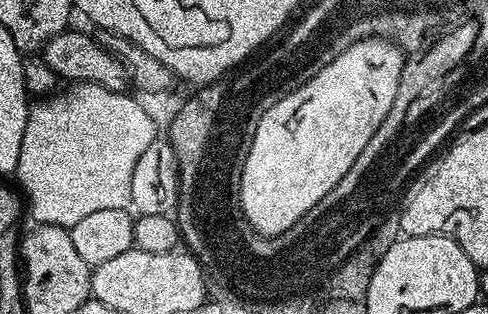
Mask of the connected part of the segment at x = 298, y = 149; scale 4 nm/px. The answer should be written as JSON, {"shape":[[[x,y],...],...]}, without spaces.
{"shape":[[[375,36],[365,37],[351,46],[347,46],[337,58],[327,63],[311,80],[279,99],[259,119],[258,126],[255,127],[253,142],[246,155],[245,165],[241,169],[241,210],[255,232],[259,232],[265,237],[275,237],[287,231],[296,221],[303,220],[309,211],[316,209],[323,199],[323,195],[327,195],[335,187],[335,183],[339,183],[339,179],[343,179],[343,175],[347,175],[347,171],[351,171],[351,163],[355,163],[355,159],[359,159],[359,151],[363,151],[363,147],[367,147],[371,135],[375,135],[375,127],[379,127],[379,123],[383,123],[383,115],[387,115],[387,111],[391,111],[391,103],[395,103],[395,91],[399,91],[399,75],[403,71],[406,60],[406,54],[395,42]]]}

